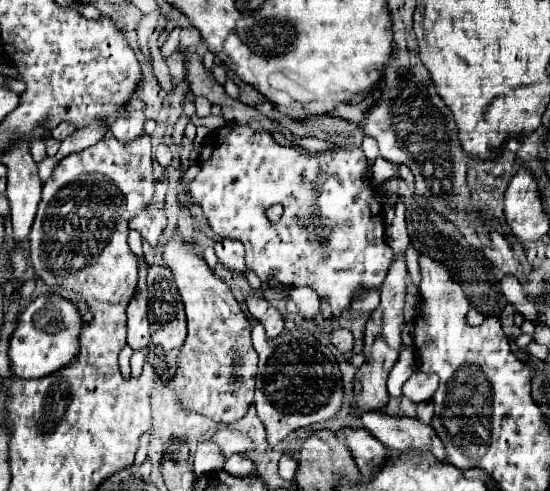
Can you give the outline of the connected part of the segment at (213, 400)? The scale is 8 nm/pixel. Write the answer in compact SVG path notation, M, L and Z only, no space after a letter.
M174 236L164 250L164 262L174 274L174 282L184 302L188 336L178 354L178 368L172 388L180 408L198 412L222 424L242 420L254 402L256 382L256 350L250 342L250 320L236 302L230 288L214 276L200 252Z

